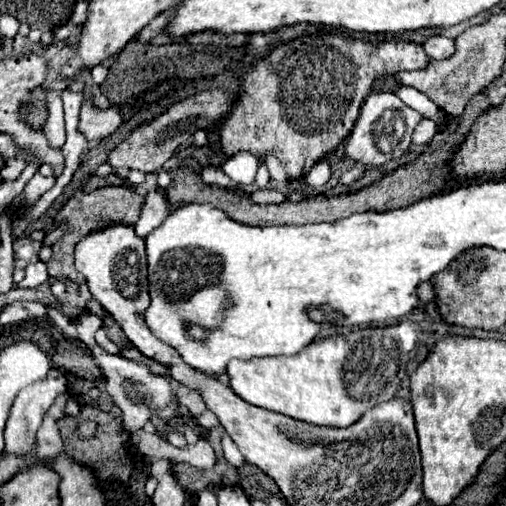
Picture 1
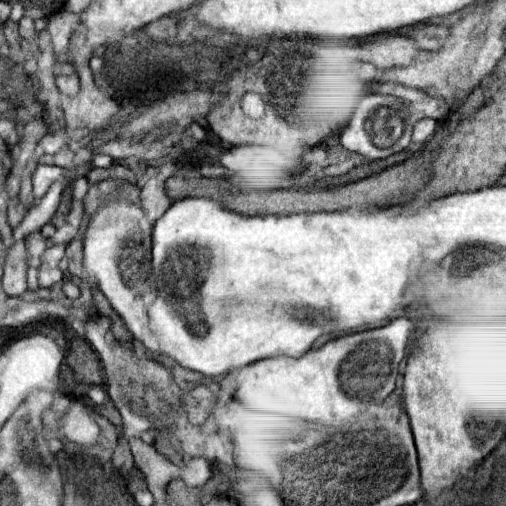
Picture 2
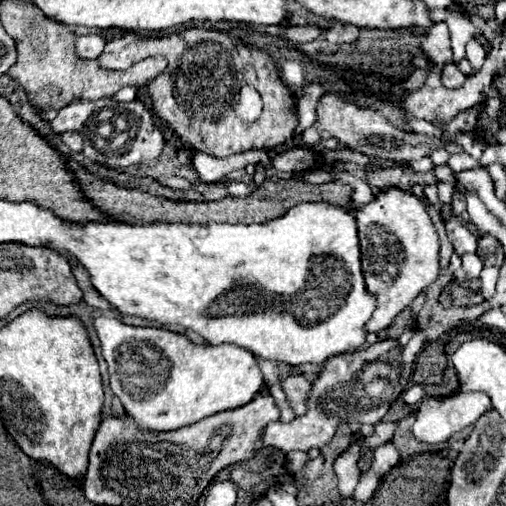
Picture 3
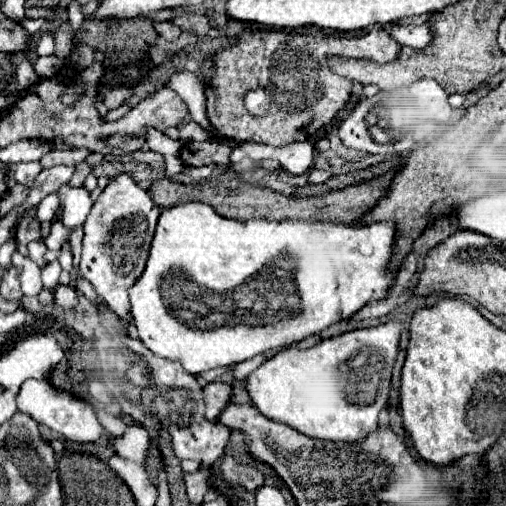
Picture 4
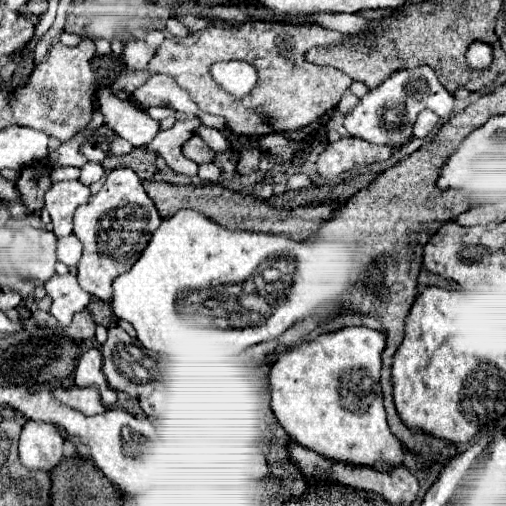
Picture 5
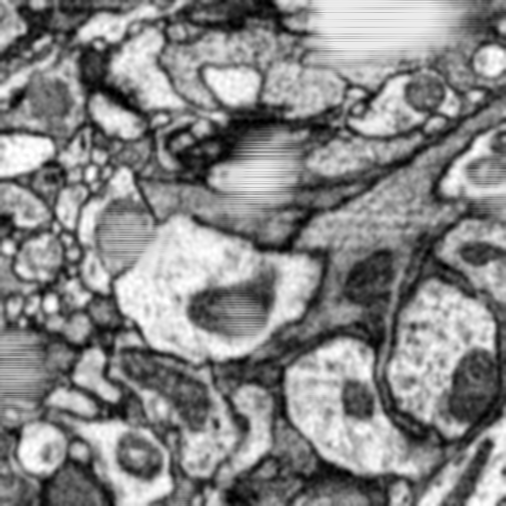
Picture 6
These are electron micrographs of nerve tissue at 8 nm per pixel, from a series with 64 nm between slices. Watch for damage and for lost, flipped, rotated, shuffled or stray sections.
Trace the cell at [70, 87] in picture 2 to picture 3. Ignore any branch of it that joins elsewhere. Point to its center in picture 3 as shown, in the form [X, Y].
[452, 79]

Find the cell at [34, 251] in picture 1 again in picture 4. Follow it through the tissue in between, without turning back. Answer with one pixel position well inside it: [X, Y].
[28, 228]

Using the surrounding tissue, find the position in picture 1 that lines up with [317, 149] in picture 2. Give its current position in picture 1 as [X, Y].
[321, 161]

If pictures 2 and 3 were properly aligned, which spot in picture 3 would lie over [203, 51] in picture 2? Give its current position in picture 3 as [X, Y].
[299, 54]

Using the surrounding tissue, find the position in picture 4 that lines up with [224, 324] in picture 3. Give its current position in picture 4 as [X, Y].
[290, 330]

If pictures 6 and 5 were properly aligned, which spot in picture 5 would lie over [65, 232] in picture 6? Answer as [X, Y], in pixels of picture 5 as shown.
[56, 227]

